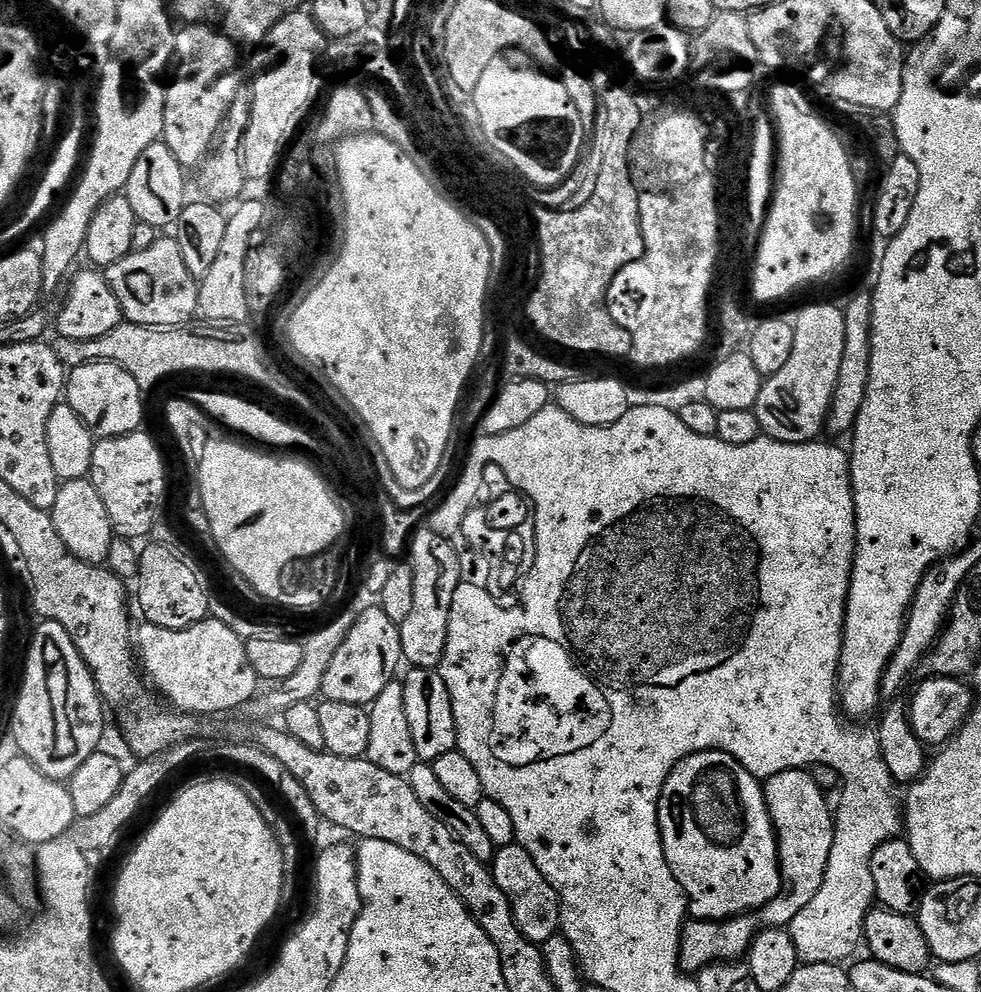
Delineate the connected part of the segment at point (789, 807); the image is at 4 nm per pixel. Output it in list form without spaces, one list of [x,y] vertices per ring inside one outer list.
[[[791,768],[782,774],[774,774],[762,784],[766,806],[772,819],[772,827],[776,829],[776,849],[780,855],[782,894],[759,909],[758,915],[745,914],[722,921],[689,919],[680,935],[680,966],[685,972],[696,974],[707,964],[739,961],[747,953],[757,932],[761,929],[784,928],[791,925],[792,920],[798,918],[800,911],[813,900],[814,894],[818,894],[818,889],[822,886],[822,878],[826,878],[826,866],[830,862],[830,846],[834,846],[836,820],[834,815],[832,816],[831,810],[828,809],[828,800],[824,797],[819,782],[810,773],[811,771],[802,768]]]

